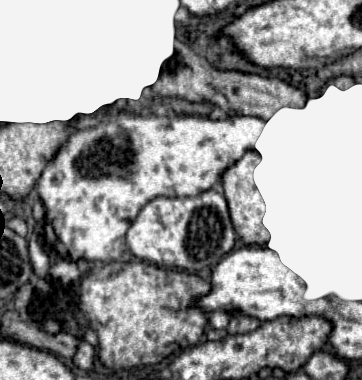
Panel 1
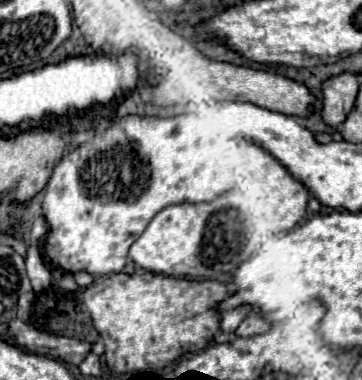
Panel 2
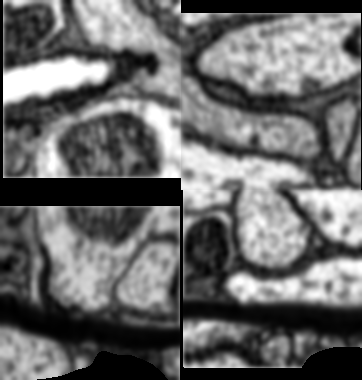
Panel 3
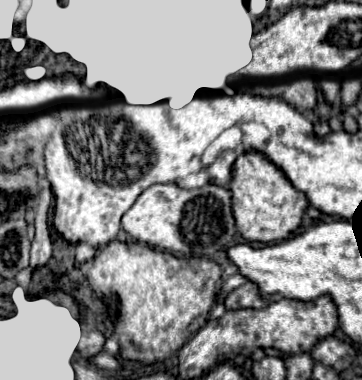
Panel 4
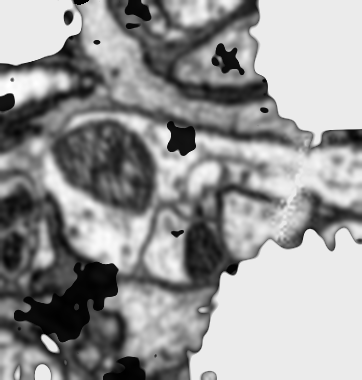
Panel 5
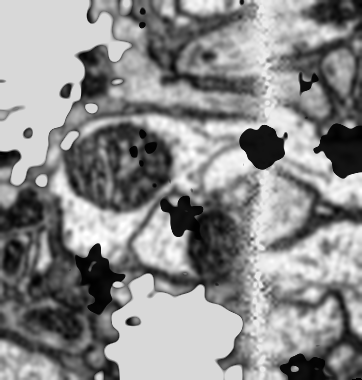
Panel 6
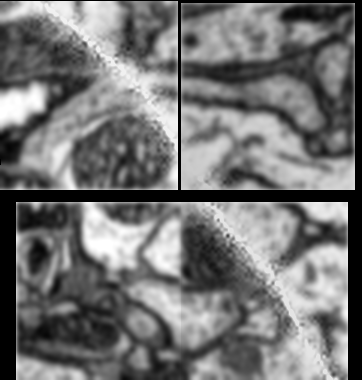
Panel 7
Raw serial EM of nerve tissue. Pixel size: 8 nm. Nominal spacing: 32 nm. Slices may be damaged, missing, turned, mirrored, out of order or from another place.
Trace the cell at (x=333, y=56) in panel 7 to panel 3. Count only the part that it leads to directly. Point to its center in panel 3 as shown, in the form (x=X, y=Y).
(x=341, y=119)

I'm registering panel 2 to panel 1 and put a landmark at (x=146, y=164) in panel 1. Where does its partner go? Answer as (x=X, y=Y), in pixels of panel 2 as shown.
(x=154, y=178)

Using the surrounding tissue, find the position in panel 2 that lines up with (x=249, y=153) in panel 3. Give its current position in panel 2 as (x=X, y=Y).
(x=237, y=100)

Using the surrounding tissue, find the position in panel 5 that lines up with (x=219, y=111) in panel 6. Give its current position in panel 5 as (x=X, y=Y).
(x=196, y=121)

